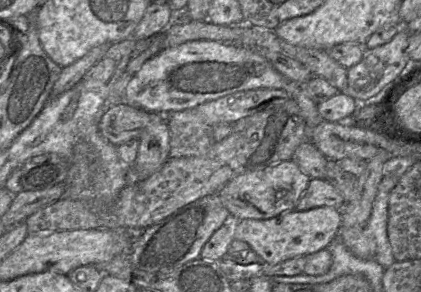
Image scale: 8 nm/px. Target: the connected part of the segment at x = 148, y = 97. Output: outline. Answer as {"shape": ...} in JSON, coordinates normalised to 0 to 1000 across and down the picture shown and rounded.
{"shape":[[[451,140],[390,168],[349,205],[297,305],[295,349],[375,390],[456,373],[494,346],[589,308],[651,301],[682,312],[715,380],[732,442],[772,414],[748,349],[724,318],[724,284],[698,281],[665,253],[618,182],[568,154],[513,140]]]}

